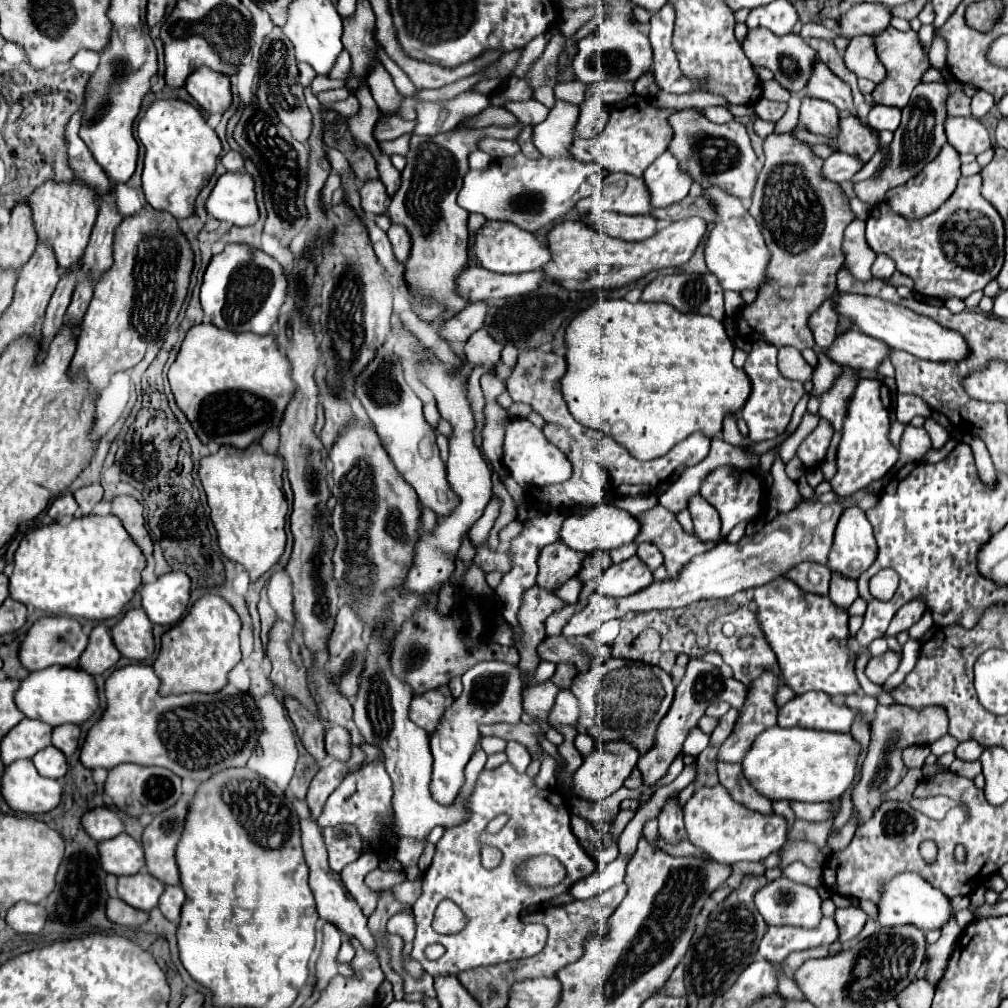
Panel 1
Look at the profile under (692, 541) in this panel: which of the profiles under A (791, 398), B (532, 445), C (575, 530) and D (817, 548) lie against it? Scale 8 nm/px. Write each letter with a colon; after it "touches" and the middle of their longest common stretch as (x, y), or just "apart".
A: apart
B: apart
C: touches (640, 527)
D: touches (690, 560)

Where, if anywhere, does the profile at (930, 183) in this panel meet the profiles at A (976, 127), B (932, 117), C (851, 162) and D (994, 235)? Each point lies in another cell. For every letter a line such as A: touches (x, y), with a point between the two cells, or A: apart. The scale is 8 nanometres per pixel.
A: touches (953, 147)
B: touches (916, 174)
C: apart
D: touches (928, 214)

